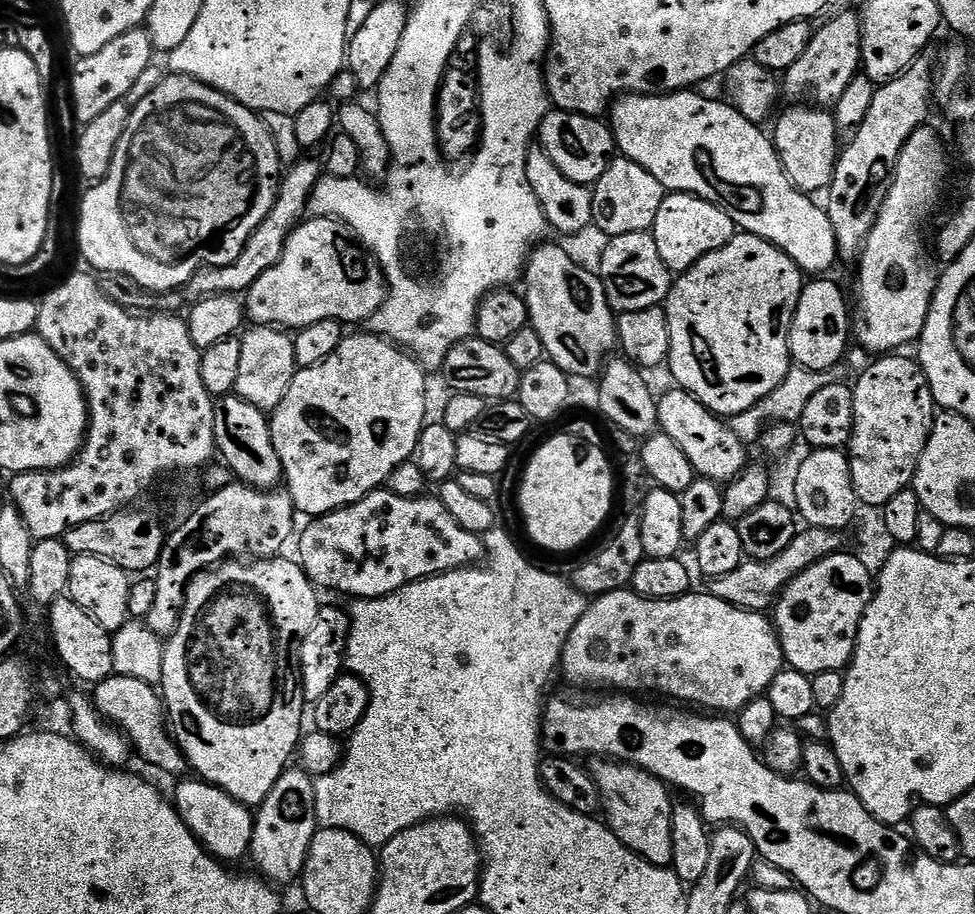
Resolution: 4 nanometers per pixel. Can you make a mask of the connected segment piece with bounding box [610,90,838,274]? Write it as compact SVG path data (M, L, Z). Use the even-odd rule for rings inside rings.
M700 90L668 92L664 96L634 96L629 94L619 97L610 108L610 117L612 116L610 127L612 129L612 137L616 139L619 155L625 160L638 162L638 166L642 166L642 170L650 170L650 174L654 174L654 178L658 178L658 182L662 182L662 186L668 192L685 192L691 196L702 198L722 210L726 210L726 214L730 214L730 218L736 223L736 227L740 232L749 232L751 236L757 236L766 242L770 242L775 248L782 250L782 254L789 256L799 266L801 272L805 274L811 274L811 272L816 272L812 274L831 273L828 271L831 270L832 263L837 263L838 253L836 251L836 239L834 238L834 226L830 226L830 218L827 211L821 205L819 208L812 201L815 199L811 195L800 192L790 182L790 178L784 173L780 156L776 153L773 137L769 133L767 136L763 132L765 129L761 125L750 123L738 109L732 107L731 103L721 100L711 100L710 97L703 96Z

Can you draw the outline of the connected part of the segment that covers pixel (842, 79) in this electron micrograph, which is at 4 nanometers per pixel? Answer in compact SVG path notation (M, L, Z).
M847 10L841 11L840 16L832 19L825 19L825 24L821 28L817 27L812 33L812 40L806 46L806 50L802 54L802 58L798 58L798 62L794 62L794 66L790 66L788 71L782 76L782 92L788 96L809 96L809 101L815 102L820 106L834 106L842 94L845 93L847 86L861 71L860 62L860 21L861 17L856 16Z

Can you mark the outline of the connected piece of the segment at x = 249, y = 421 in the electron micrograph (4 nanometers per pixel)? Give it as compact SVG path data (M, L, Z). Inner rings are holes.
M235 394L219 397L214 403L214 438L219 459L225 468L232 471L233 477L239 483L261 490L276 490L281 487L284 471L282 470L282 462L278 458L278 450L274 450L272 425L269 417L262 410L258 410L258 406L250 406L250 402L246 402Z

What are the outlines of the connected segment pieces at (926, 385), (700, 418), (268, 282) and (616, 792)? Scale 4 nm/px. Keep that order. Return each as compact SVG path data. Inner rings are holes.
M884 354L876 360L860 377L852 388L854 398L854 426L852 440L846 449L852 465L852 481L857 501L861 505L869 504L876 510L883 509L894 494L911 485L916 476L916 467L920 461L922 450L928 441L932 429L932 421L936 419L938 405L932 396L930 382L920 369L919 363L908 354Z
M679 386L672 389L663 397L657 399L659 431L666 433L674 442L678 442L682 454L690 458L690 466L696 471L697 477L717 482L733 480L749 463L749 449L744 441L734 434L731 425L726 423L716 413L692 397Z
M308 218L296 225L288 235L282 258L254 286L250 286L242 303L247 319L256 326L279 326L284 330L299 330L314 326L314 322L338 320L345 326L363 325L384 305L388 282L375 256L357 240L356 235L341 220Z
M611 758L593 759L590 771L600 791L603 819L614 835L646 862L671 865L674 800L668 797L669 785L635 764L625 764Z

